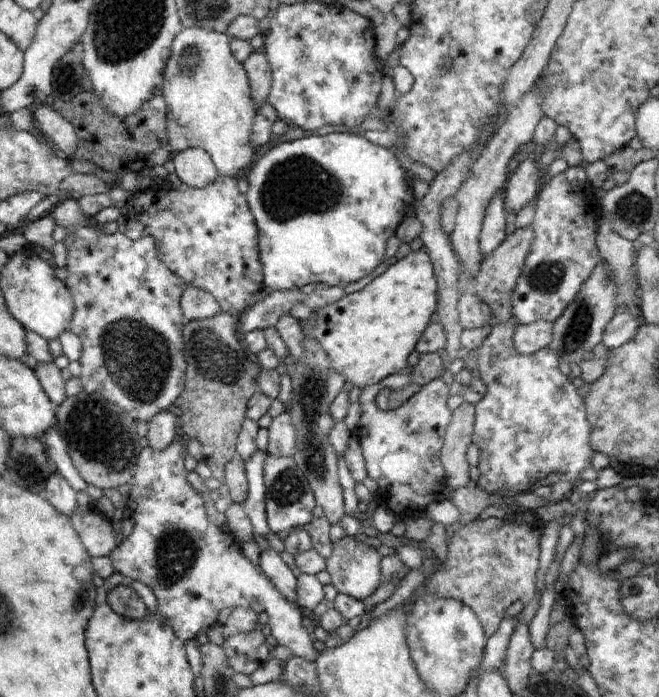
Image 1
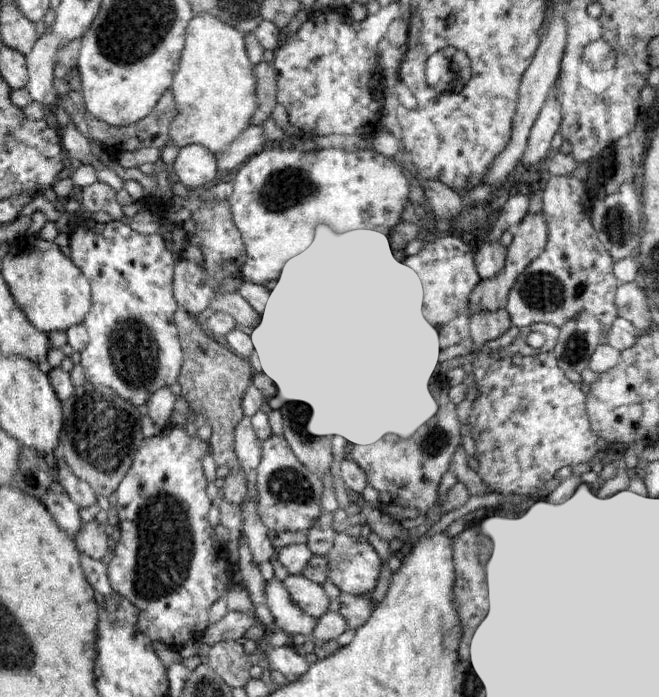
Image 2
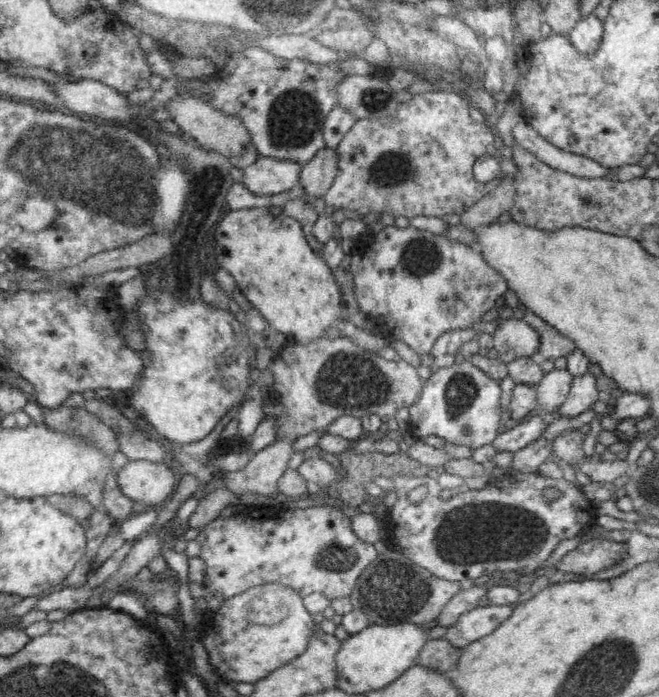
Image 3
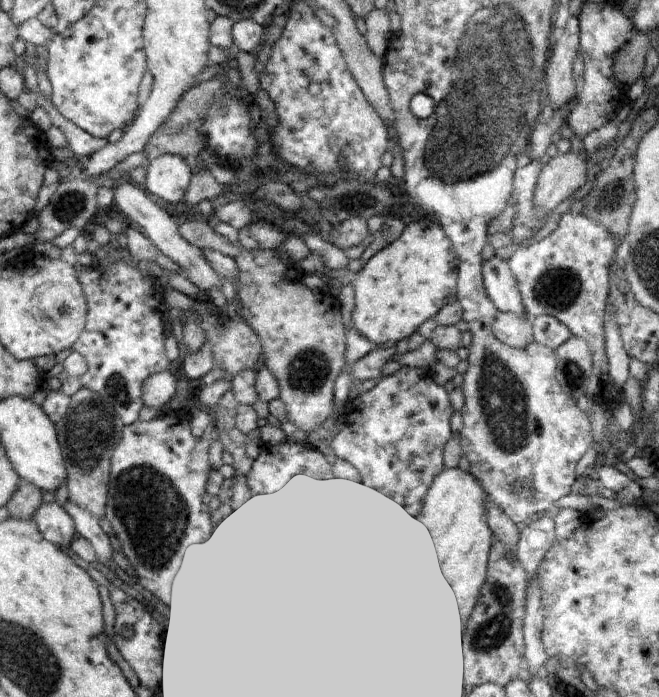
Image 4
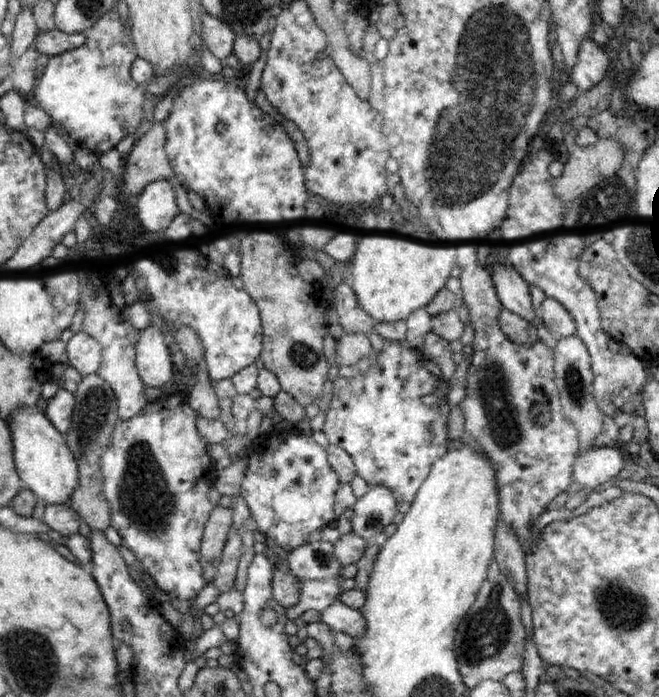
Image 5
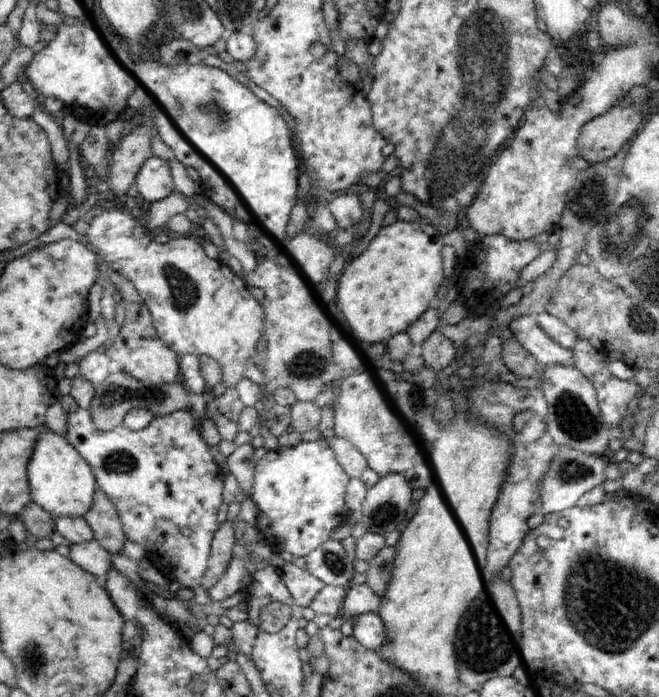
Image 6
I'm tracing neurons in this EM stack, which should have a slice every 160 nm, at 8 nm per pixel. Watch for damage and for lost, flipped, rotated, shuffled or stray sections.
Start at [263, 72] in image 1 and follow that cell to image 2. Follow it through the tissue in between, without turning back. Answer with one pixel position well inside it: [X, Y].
[265, 73]

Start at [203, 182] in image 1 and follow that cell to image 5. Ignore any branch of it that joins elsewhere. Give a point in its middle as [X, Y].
[158, 206]

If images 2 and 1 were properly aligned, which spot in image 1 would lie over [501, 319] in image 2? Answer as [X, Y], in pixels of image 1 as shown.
[498, 313]

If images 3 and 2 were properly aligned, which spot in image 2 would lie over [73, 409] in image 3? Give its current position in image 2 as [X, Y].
[260, 99]

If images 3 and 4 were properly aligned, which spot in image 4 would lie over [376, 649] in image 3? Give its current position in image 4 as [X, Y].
[29, 424]

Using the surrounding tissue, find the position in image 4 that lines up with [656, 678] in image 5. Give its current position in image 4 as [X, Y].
[656, 680]

